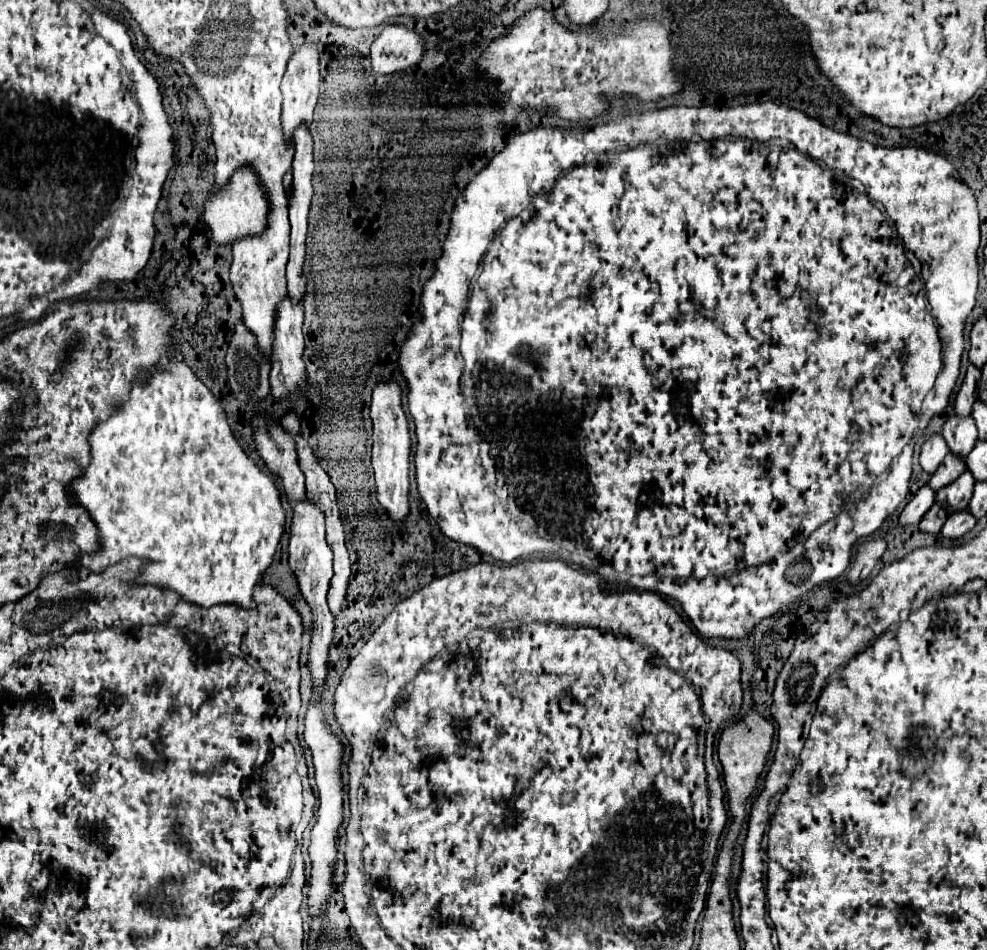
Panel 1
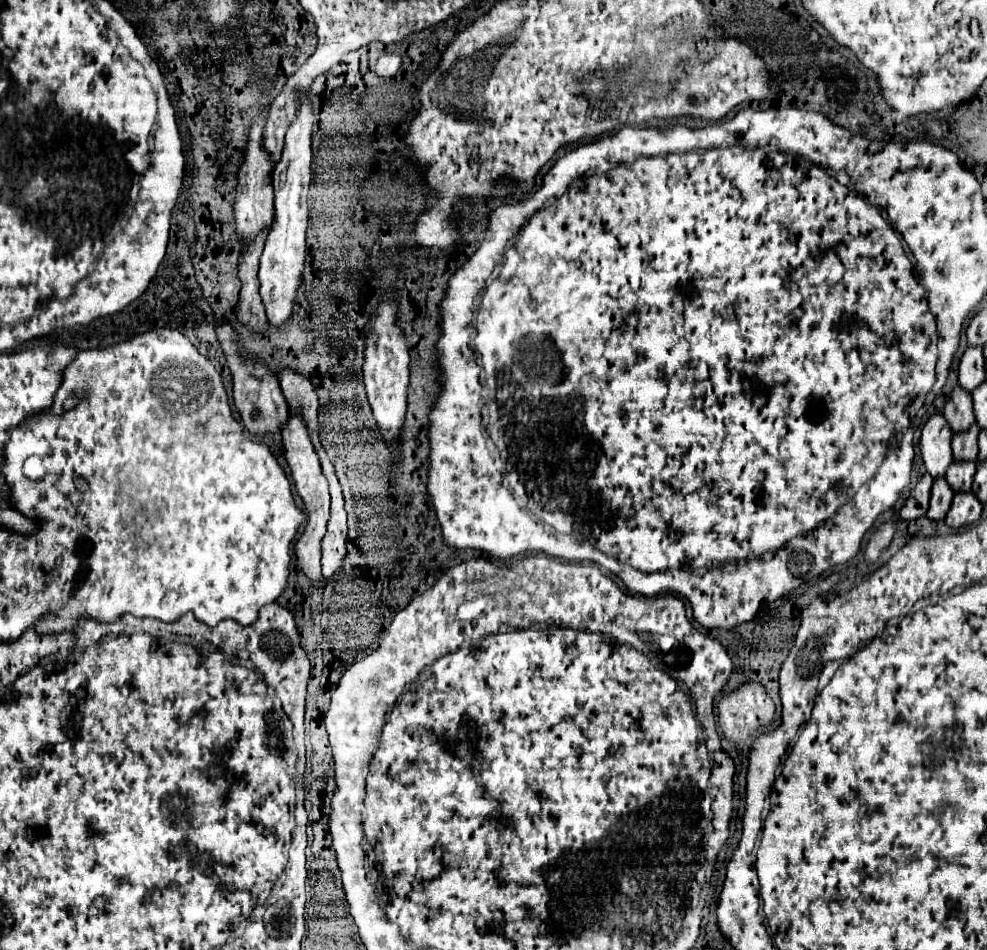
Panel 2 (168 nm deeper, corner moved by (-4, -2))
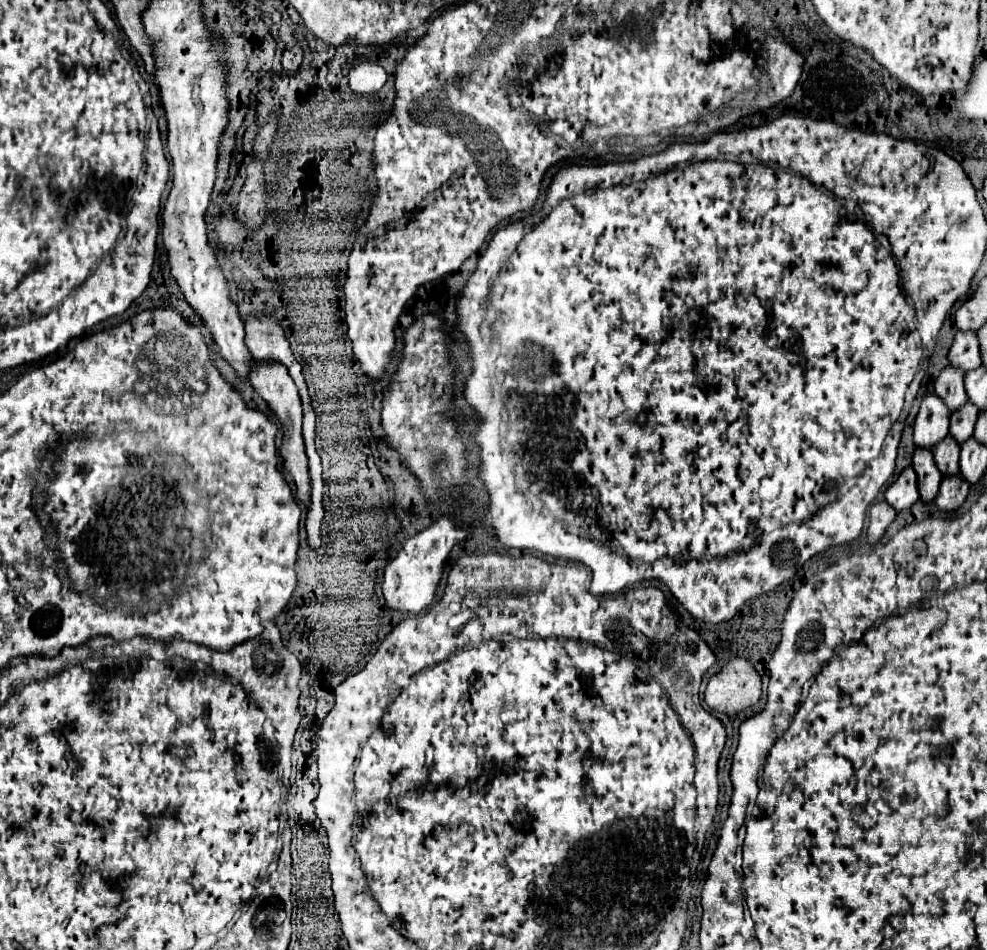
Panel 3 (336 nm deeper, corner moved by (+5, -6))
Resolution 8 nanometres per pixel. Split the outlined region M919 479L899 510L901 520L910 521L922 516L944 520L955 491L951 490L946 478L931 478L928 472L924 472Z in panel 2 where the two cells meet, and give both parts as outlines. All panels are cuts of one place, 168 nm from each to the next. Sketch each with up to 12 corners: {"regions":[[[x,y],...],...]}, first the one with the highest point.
{"regions":[[[924,472],[902,508],[901,520],[926,516],[934,478]],[[934,478],[929,519],[944,520],[955,491],[946,478]]]}

